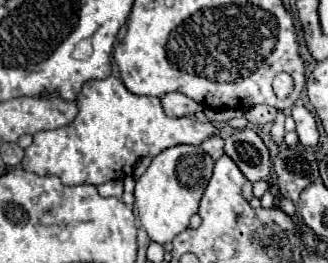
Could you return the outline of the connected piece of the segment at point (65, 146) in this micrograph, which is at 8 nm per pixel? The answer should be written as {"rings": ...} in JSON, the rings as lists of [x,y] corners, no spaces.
{"rings":[[[107,77],[101,81],[87,81],[77,95],[77,117],[61,129],[39,131],[33,143],[25,149],[21,167],[37,175],[55,175],[63,185],[101,185],[111,179],[129,177],[133,165],[141,157],[155,157],[163,149],[191,143],[199,145],[217,129],[211,123],[199,123],[195,117],[173,119],[167,117],[159,97],[145,97],[127,91],[121,79]]]}

